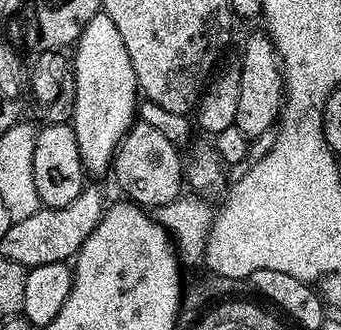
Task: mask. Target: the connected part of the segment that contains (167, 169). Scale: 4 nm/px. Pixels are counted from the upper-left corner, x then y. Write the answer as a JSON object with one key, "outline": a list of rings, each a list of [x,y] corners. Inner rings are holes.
{"outline":[[[136,120],[131,128],[127,130],[123,136],[123,142],[115,149],[113,158],[113,174],[115,173],[115,181],[123,188],[122,196],[128,201],[133,201],[137,205],[150,207],[152,210],[158,210],[163,205],[173,203],[181,197],[185,189],[184,178],[184,158],[179,158],[180,150],[169,139],[165,139],[165,135],[161,135],[161,131],[157,131],[157,127],[149,127],[149,123]]]}

